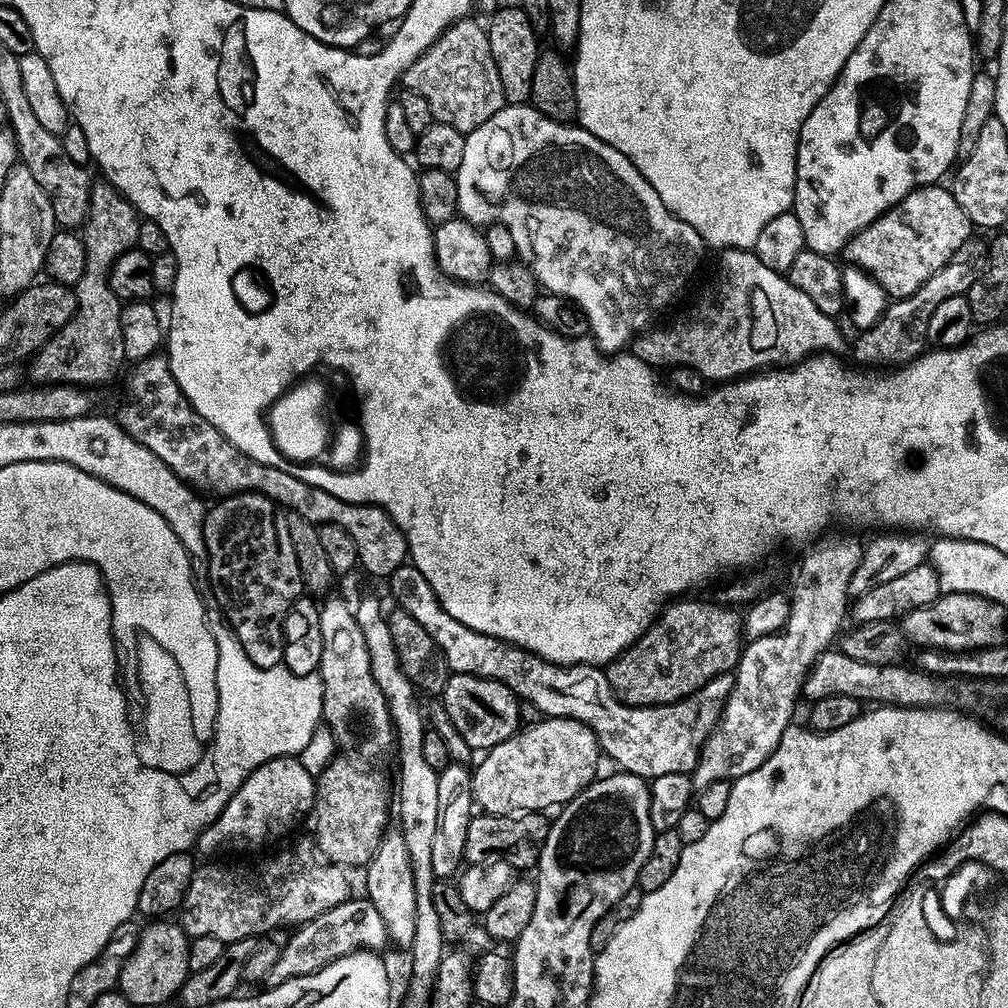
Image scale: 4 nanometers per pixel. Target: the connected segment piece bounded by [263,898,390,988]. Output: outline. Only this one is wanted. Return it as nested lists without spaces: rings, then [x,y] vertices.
[[[349,898],[346,902],[326,910],[326,914],[318,914],[318,918],[299,925],[292,934],[288,941],[283,942],[277,962],[263,981],[269,988],[282,986],[282,982],[290,982],[290,978],[314,974],[351,952],[384,950],[390,944],[382,914],[378,914],[378,910],[374,910],[374,906],[366,898]]]

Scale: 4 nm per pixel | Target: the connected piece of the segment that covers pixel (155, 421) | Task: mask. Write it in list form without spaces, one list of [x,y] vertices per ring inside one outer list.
[[[167,355],[148,356],[144,360],[135,361],[131,367],[132,373],[128,376],[128,393],[124,396],[124,405],[120,408],[118,423],[138,443],[146,446],[146,450],[158,454],[158,458],[162,458],[162,462],[166,462],[166,466],[170,466],[170,470],[174,470],[174,474],[178,474],[178,478],[185,484],[201,493],[217,492],[215,495],[220,498],[237,492],[260,492],[275,504],[280,505],[281,509],[302,514],[302,518],[306,518],[312,524],[342,526],[342,530],[346,530],[350,538],[354,538],[354,546],[358,546],[359,567],[361,569],[364,567],[372,576],[390,578],[394,570],[398,570],[409,559],[408,543],[402,530],[392,520],[392,513],[373,504],[351,504],[345,500],[339,500],[334,498],[334,494],[318,486],[310,486],[305,480],[294,478],[294,474],[286,474],[286,470],[259,464],[254,458],[242,454],[242,450],[238,450],[234,442],[226,439],[213,424],[206,422],[206,418],[202,418],[202,414],[198,414],[198,410],[194,410],[194,406],[190,406],[190,402],[182,394],[170,370]]]

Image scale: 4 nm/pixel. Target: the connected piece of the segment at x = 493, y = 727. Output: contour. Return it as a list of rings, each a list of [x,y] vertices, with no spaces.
[[[461,672],[449,675],[442,693],[442,703],[450,721],[454,722],[459,734],[462,734],[473,750],[498,746],[498,742],[506,742],[506,738],[520,731],[520,701],[520,697],[515,696],[501,680]]]

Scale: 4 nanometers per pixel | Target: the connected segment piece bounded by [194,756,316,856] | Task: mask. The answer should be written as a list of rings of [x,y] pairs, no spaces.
[[[279,756],[254,770],[242,782],[242,786],[233,792],[230,802],[214,818],[214,822],[205,828],[197,838],[194,848],[204,856],[212,856],[215,852],[256,852],[267,846],[271,840],[284,836],[304,815],[311,813],[316,807],[316,777],[302,766],[302,762],[295,756]]]

